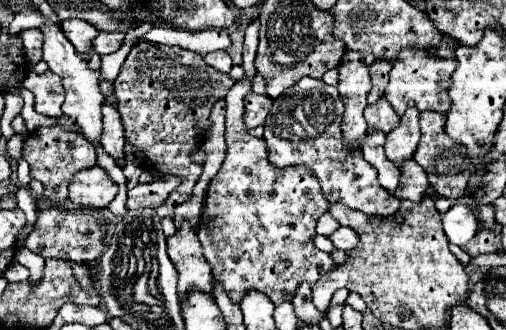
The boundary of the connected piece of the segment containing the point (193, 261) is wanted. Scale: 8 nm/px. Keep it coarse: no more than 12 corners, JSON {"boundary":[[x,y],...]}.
{"boundary":[[186,221],[168,237],[178,271],[178,295],[188,287],[212,293],[212,271],[194,227]]}

